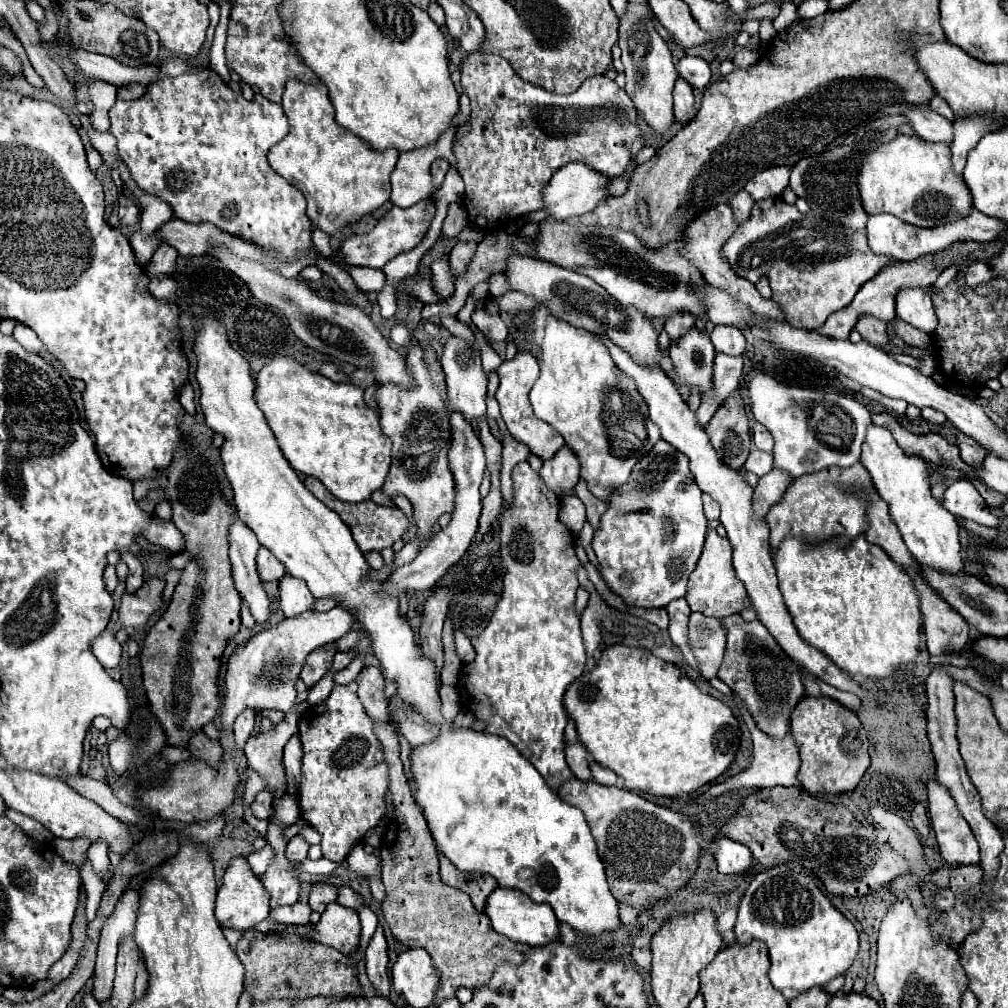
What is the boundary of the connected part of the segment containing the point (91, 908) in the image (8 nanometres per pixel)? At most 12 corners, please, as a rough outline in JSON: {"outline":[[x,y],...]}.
{"outline":[[91,863],[81,869],[87,887],[87,921],[95,919],[105,885],[95,879]]}

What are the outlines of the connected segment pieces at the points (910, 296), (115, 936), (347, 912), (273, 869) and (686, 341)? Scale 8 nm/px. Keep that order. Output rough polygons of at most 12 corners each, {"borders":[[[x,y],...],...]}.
{"borders":[[[929,291],[897,293],[897,317],[933,333],[937,317]],[[125,891],[103,925],[93,997],[111,997],[117,947],[133,937],[139,893]],[[329,903],[313,939],[349,955],[361,925],[357,911]],[[269,819],[275,861],[263,877],[271,909],[299,899],[299,881],[285,859],[283,827]],[[693,327],[669,347],[677,379],[701,395],[713,379],[715,347]]]}

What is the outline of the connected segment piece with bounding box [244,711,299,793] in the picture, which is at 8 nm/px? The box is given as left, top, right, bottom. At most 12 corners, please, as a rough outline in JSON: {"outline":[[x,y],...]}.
{"outline":[[289,711],[269,731],[253,735],[244,753],[269,791],[287,791],[283,747],[297,733]]}

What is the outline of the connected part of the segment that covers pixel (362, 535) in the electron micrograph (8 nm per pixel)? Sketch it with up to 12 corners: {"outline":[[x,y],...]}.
{"outline":[[319,479],[305,487],[349,525],[363,552],[392,547],[407,531],[401,509],[341,503]]}

